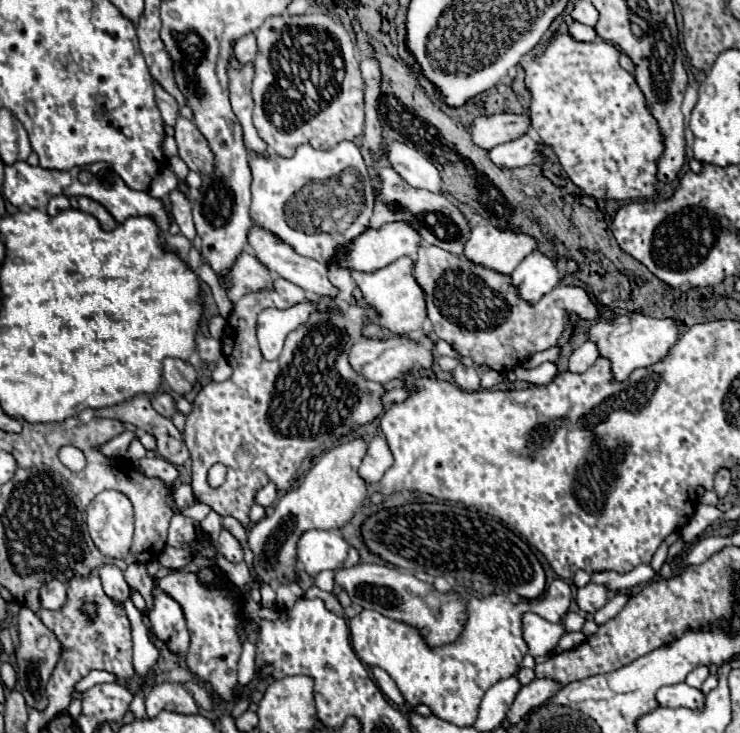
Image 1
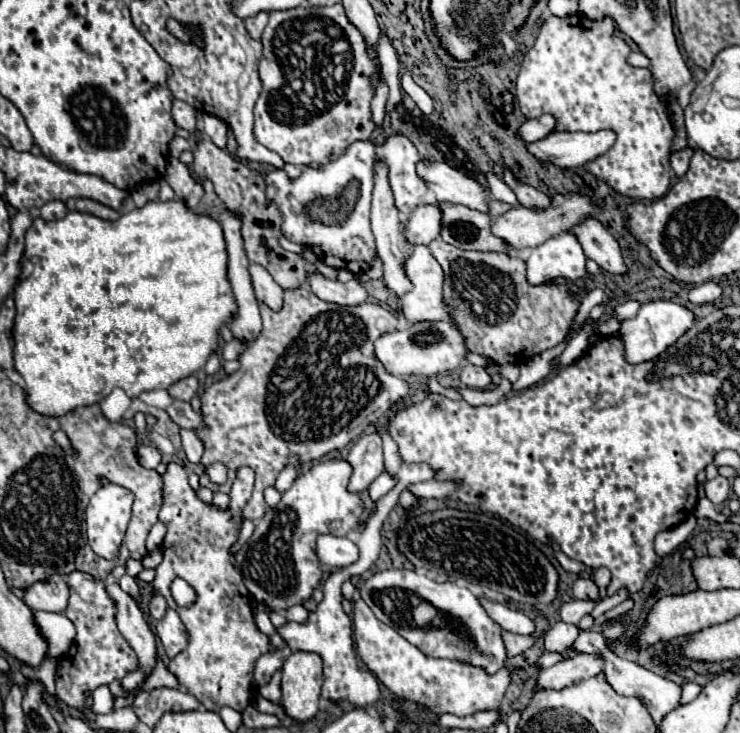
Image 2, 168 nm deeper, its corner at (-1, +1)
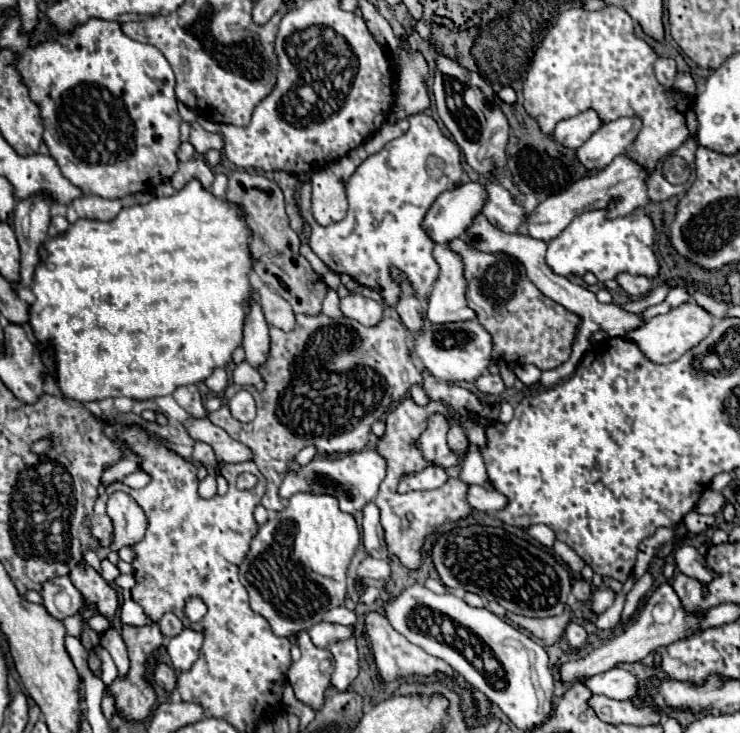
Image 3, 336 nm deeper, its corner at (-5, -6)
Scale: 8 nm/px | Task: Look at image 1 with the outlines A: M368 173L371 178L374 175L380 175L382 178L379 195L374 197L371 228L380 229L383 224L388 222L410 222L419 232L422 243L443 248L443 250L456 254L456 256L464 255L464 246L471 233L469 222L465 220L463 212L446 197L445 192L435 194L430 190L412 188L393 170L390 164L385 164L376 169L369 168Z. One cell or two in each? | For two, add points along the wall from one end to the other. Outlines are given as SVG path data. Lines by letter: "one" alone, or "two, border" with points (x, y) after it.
A: one

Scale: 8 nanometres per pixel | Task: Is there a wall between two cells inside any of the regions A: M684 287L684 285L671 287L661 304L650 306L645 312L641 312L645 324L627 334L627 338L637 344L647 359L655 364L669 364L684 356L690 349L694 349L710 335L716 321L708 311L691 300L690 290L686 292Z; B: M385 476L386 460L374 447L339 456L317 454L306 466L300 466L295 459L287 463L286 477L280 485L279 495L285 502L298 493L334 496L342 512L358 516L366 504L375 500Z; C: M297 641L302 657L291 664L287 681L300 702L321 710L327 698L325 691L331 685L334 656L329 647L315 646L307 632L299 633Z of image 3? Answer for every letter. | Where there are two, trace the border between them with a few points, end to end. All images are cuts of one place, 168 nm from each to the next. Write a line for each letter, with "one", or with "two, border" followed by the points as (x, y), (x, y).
A: two, border (690, 300), (684, 301), (664, 313), (645, 319)
B: one
C: one

